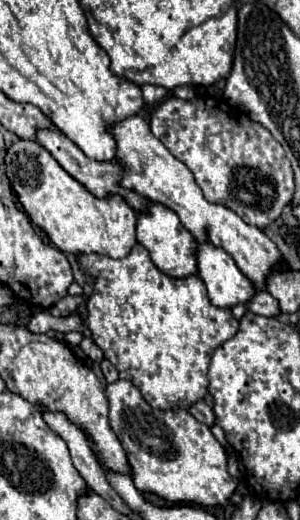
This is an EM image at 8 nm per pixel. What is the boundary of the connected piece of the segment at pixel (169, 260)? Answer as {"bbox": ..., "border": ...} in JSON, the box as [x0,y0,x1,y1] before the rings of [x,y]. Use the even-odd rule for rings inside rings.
{"bbox":[137,202,197,278],"border":[[[151,202],[149,212],[137,216],[137,242],[149,250],[153,264],[163,270],[163,274],[171,278],[189,278],[195,274],[195,258],[191,258],[191,246],[195,246],[197,238],[187,228],[183,228],[179,216],[167,206]]]}

